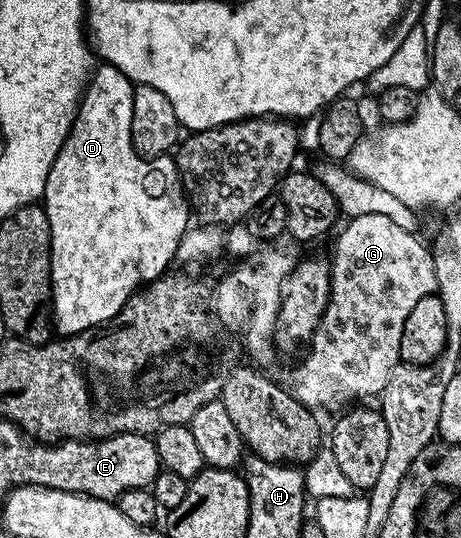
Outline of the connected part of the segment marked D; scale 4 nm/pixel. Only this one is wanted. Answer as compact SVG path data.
M100 65L93 70L85 86L84 94L80 96L80 105L76 109L76 119L72 123L72 128L68 130L68 136L58 153L58 157L54 157L54 165L50 169L50 177L46 181L46 189L42 196L42 206L50 221L50 237L52 238L50 314L55 330L64 337L78 335L81 331L91 331L92 328L107 323L108 320L118 314L126 305L126 301L141 285L160 278L171 268L168 266L173 266L178 245L185 233L190 230L190 222L188 223L188 219L190 220L188 196L184 193L184 186L176 168L175 158L171 154L166 154L159 155L157 159L145 159L134 149L132 130L130 129L132 106L134 105L133 90L134 84L132 80L127 79L116 67Z

